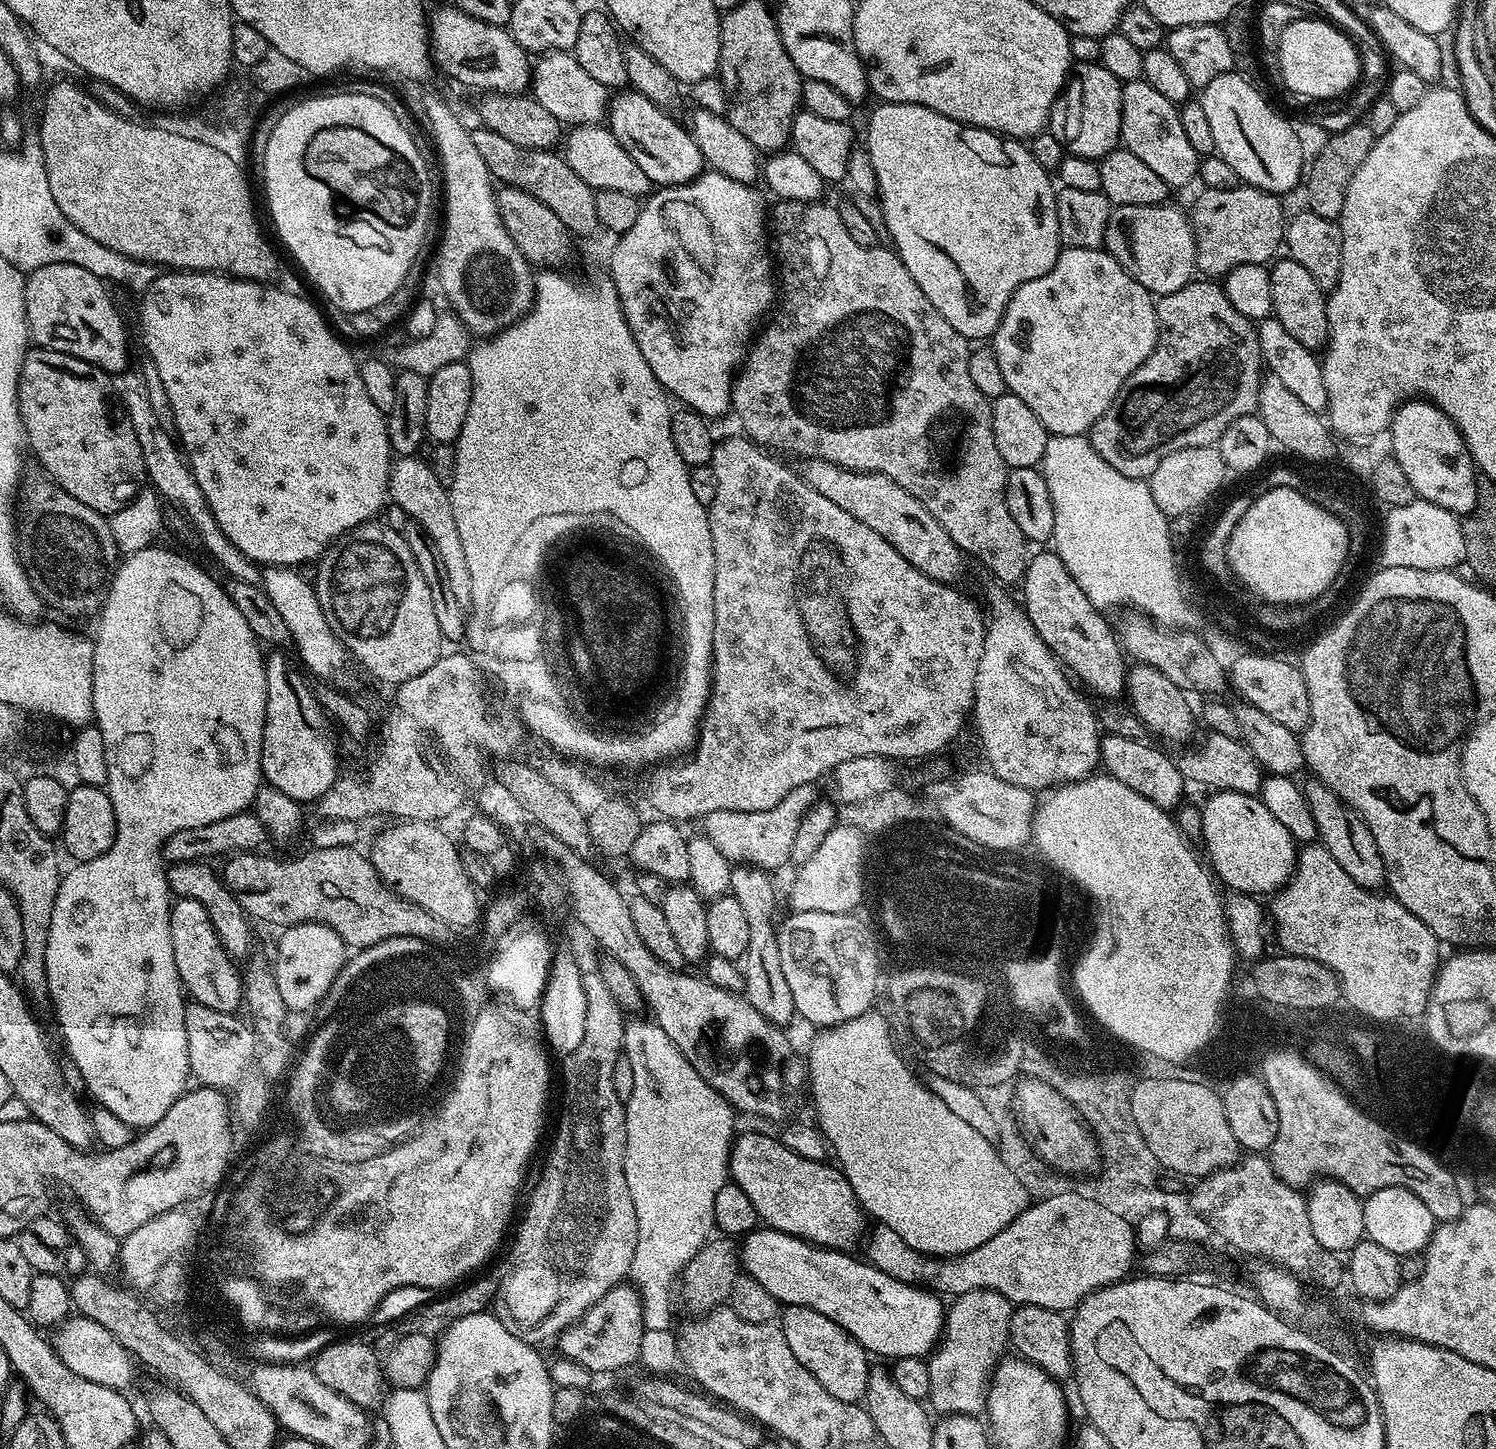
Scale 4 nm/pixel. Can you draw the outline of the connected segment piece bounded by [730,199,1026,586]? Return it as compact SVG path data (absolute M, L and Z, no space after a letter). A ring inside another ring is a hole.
M775 201L770 208L770 244L774 249L774 264L778 269L778 299L771 313L772 321L764 328L764 333L755 337L749 347L742 367L735 373L732 381L731 411L736 411L740 419L743 435L761 449L771 450L773 453L789 452L795 458L816 458L832 460L844 468L852 468L856 472L877 472L902 486L902 490L909 492L950 534L950 538L960 547L965 557L977 560L984 568L993 572L995 579L1001 585L1011 586L1024 575L1026 555L1024 547L1026 541L1022 530L1018 530L1014 518L1010 518L1010 510L1006 506L1004 487L1008 481L1009 469L1004 463L1002 454L994 446L994 432L992 430L992 405L982 394L978 394L974 382L970 378L968 354L970 342L922 294L918 282L910 278L910 270L901 262L891 247L877 246L867 248L858 246L850 234L846 234L846 226L842 226L839 207L824 204L825 202L810 203L808 201Z

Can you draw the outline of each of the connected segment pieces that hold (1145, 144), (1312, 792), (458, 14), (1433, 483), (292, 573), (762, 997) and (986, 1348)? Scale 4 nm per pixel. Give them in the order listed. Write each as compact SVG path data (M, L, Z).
M1142 78L1127 81L1122 87L1120 138L1123 147L1128 148L1130 154L1134 154L1134 158L1142 158L1142 162L1146 162L1146 166L1150 166L1150 170L1154 170L1154 174L1158 174L1158 178L1162 178L1162 182L1166 182L1169 189L1184 188L1191 180L1197 179L1202 158L1196 153L1194 146L1190 146L1186 133L1182 130L1177 105L1171 104L1166 98L1162 98L1162 94L1158 94L1158 90L1154 90L1154 86L1150 86Z
M1309 779L1308 785L1303 785L1302 793L1310 808L1310 814L1316 823L1316 834L1319 843L1350 874L1354 882L1369 890L1380 890L1385 887L1384 863L1378 854L1378 846L1365 826L1364 821L1344 803L1339 800L1324 783L1318 779Z
M455 6L440 8L433 16L431 13L430 48L439 71L441 68L450 79L468 88L477 88L480 94L519 96L529 91L534 80L529 53L513 38L507 27L478 22Z
M1427 400L1407 401L1392 415L1390 431L1394 456L1410 480L1415 495L1434 506L1444 507L1455 514L1467 514L1476 505L1478 469L1464 444L1456 424L1435 404Z
M271 566L263 569L262 587L270 602L274 602L278 614L286 622L287 629L292 635L294 652L300 655L300 660L316 676L321 676L324 682L332 682L335 676L344 672L344 667L350 664L350 657L344 643L330 630L326 616L322 614L322 606L318 606L315 587L308 584L299 576L299 571L291 568L274 568Z
M736 866L729 874L730 895L742 906L746 913L746 922L750 926L750 942L742 957L744 973L743 995L771 1024L788 1026L792 1019L797 1019L798 1013L790 994L790 986L786 986L786 976L782 974L782 962L778 958L776 945L776 928L768 915L776 904L776 892L772 889L772 880L767 871L751 866Z
M990 1290L966 1291L951 1301L937 1346L926 1362L930 1380L926 1400L933 1413L976 1416L985 1409L991 1374L1009 1341L1013 1307L1004 1295Z

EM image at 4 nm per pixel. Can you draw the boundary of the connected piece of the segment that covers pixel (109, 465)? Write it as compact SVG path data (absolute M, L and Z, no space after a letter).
M32 346L24 354L24 361L20 364L20 380L16 384L16 401L24 427L24 439L27 447L32 447L33 454L44 463L51 483L106 518L133 501L146 480L142 450L134 430L124 418L120 418L116 428L112 425L112 412L108 409L108 380L109 373L77 356Z

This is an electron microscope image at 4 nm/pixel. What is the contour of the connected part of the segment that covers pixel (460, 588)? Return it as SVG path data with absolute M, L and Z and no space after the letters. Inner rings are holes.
M416 456L399 457L389 468L388 493L391 503L406 510L408 516L427 534L445 573L445 584L452 600L457 607L468 608L471 604L472 583L453 516L451 495L434 477L431 465L425 461L423 463Z

